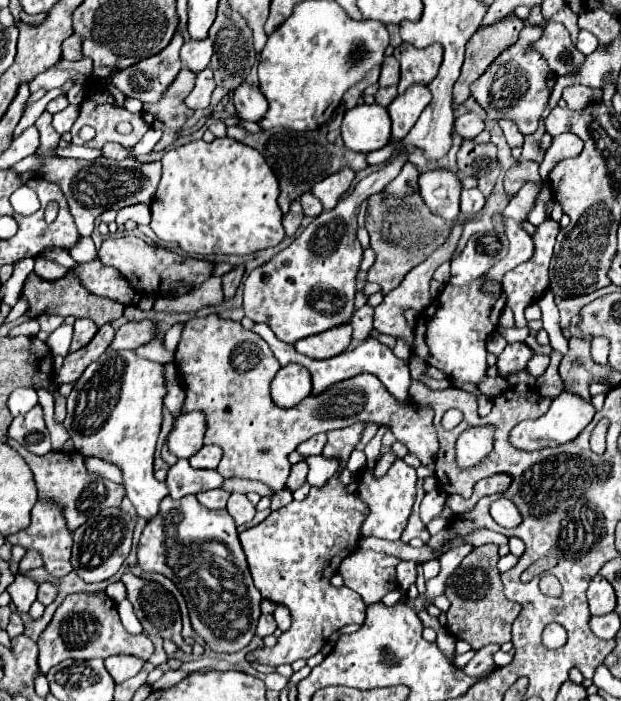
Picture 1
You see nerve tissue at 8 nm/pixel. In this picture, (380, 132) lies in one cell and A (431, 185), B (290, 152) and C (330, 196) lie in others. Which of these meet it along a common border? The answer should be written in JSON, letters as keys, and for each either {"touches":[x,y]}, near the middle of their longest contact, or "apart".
{"A":"apart","B":{"touches":[354,150]},"C":"apart"}

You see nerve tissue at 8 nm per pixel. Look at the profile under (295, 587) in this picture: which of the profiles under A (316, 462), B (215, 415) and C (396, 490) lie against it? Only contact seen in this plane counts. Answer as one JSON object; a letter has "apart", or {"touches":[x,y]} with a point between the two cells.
{"A":{"touches":[324,483]},"B":{"touches":[283,506]},"C":{"touches":[367,512]}}

